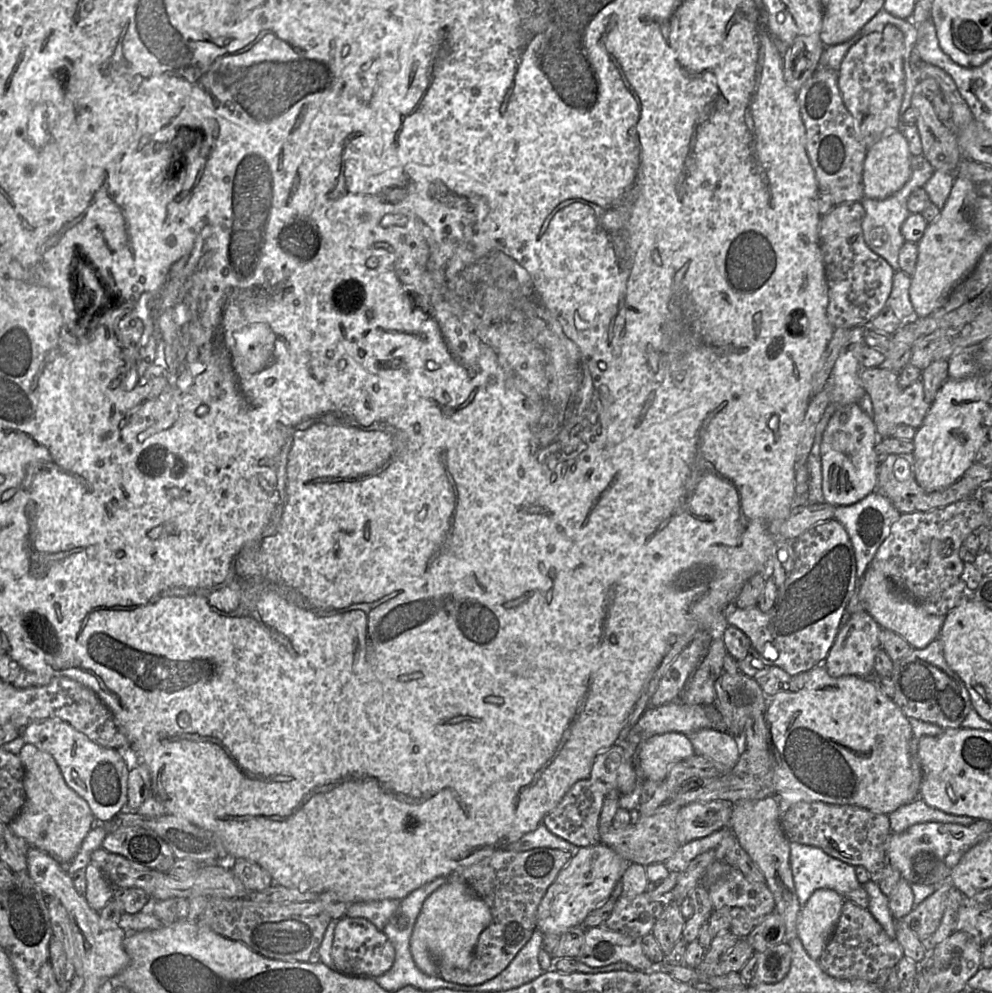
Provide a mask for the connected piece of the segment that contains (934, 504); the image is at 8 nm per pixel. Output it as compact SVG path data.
M909 453L889 454L886 460L878 465L877 487L873 492L878 492L886 497L901 514L908 514L946 507L954 502L972 497L974 490L971 489L971 482L961 477L943 490L926 492L916 481L914 457L912 453Z

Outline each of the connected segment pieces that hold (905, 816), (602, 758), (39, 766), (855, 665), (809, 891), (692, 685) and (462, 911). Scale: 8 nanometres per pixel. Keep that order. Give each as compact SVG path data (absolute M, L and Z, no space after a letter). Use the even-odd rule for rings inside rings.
M917 798L892 812L889 815L889 821L892 833L900 834L916 824L940 822L967 826L976 820L969 816L947 814L930 807L921 798Z
M616 743L596 755L589 777L573 784L558 805L545 815L542 823L554 835L576 847L597 845L601 843L599 819L606 795L614 789L621 795L629 794L636 784L636 763L626 757L621 743Z
M25 744L18 755L25 771L26 801L20 813L7 826L30 847L48 853L61 865L67 865L79 852L84 839L95 826L96 819L88 803L65 783L50 754L32 744Z
M865 611L856 612L848 617L841 626L829 653L822 663L833 678L858 676L868 678L874 672L876 653L881 649L879 633L881 627Z
M790 842L790 867L801 908L818 889L834 890L845 897L852 890L863 887L857 880L854 866L827 855L817 847Z
M712 639L708 651L691 676L679 697L679 701L688 705L714 704L715 683L724 673L724 657L727 654L723 639Z
M446 882L424 902L410 939L410 951L417 968L439 977L441 968L467 969L474 956L480 934L490 925L488 905L465 884Z

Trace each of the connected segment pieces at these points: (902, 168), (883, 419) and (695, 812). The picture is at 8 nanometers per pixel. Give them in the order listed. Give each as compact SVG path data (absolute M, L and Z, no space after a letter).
M899 129L886 133L868 148L863 164L864 197L883 200L900 190L910 178L911 157L909 144Z
M884 367L861 368L859 378L872 402L873 421L878 439L891 437L895 428L901 424L915 429L921 426L930 404L925 400L923 383L920 378L908 387L902 388L898 382L899 372Z
M725 800L695 802L680 807L676 817L681 845L729 827L733 803Z

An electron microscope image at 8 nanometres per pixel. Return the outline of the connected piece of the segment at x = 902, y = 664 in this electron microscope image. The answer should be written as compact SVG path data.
M939 637L927 647L912 649L905 657L893 662L890 678L895 686L892 700L907 718L931 723L944 730L957 729L972 709L965 684L945 661Z

